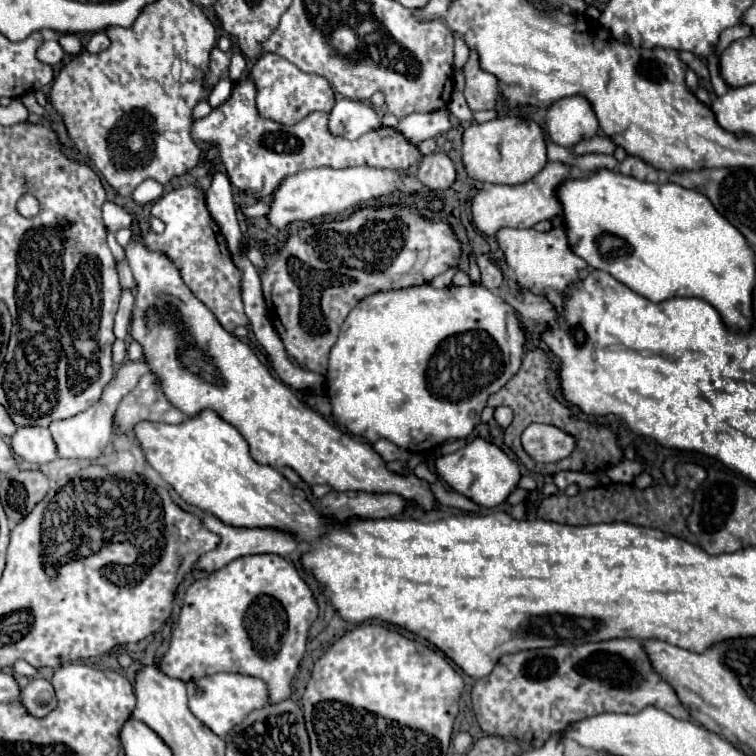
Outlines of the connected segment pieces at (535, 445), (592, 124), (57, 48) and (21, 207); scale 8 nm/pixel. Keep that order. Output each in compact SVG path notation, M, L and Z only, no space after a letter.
M532 424L522 434L522 446L536 462L558 462L574 450L576 440L554 426Z
M568 96L546 108L546 130L552 142L572 148L598 132L598 120L584 96Z
M48 40L48 42L44 42L44 44L38 48L36 56L38 56L40 62L50 64L50 66L56 66L56 64L62 62L64 50L62 50L62 46L58 44L58 40Z
M24 194L24 196L18 200L16 210L18 210L22 216L32 218L32 216L36 216L36 214L38 214L40 206L38 206L38 200L36 200L32 194Z

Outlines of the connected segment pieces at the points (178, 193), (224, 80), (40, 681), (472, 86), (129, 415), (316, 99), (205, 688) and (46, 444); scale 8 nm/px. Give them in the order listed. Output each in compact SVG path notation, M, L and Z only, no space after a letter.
M196 186L170 190L152 204L152 216L160 218L166 228L162 234L142 236L144 246L148 250L162 252L172 260L172 264L180 270L184 284L202 304L210 308L224 330L232 332L238 326L248 326L250 320L244 314L240 298L240 272L232 262L232 254L228 252L218 224L206 208L204 192Z
M222 76L220 82L214 86L210 98L208 98L208 104L212 108L218 108L220 104L224 104L228 100L228 96L232 94L232 88L234 88L234 82L228 78L228 76Z
M32 678L18 694L16 702L20 702L26 712L34 718L44 718L56 708L54 688L44 678Z
M476 50L470 52L470 58L464 66L465 88L464 96L468 106L476 110L492 110L496 102L502 98L498 78L490 72L484 72L478 62Z
M144 374L134 390L130 390L114 416L114 424L118 426L118 432L128 434L134 438L132 430L138 422L166 422L166 424L180 424L186 420L186 416L176 410L160 390L158 378L154 374Z
M260 54L250 70L250 80L256 84L258 114L284 126L292 126L316 110L330 112L336 104L336 94L326 78L300 72L292 62L278 54Z
M218 672L204 676L196 682L188 682L188 708L204 726L208 726L218 736L224 736L228 730L232 730L232 726L236 726L236 722L242 722L254 708L262 708L266 704L268 690L264 682L252 676Z
M26 426L18 428L12 438L12 450L34 464L46 464L58 458L56 444L52 440L52 434L48 428L40 426Z

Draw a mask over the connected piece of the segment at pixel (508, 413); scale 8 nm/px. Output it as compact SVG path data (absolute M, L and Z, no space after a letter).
M508 406L496 408L496 410L494 410L494 420L496 420L502 428L506 428L506 426L512 422L512 410L510 410Z

